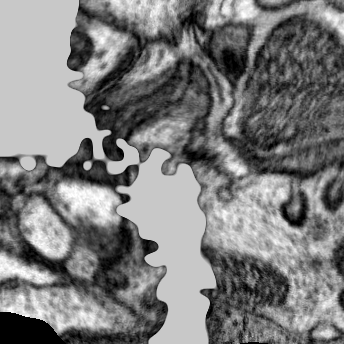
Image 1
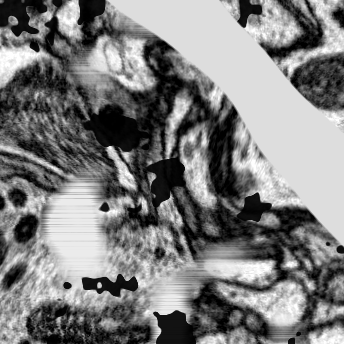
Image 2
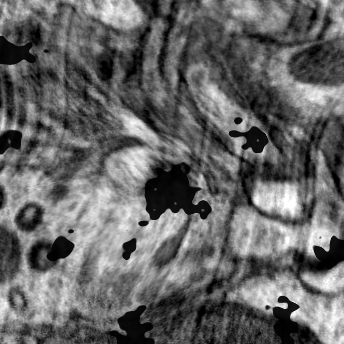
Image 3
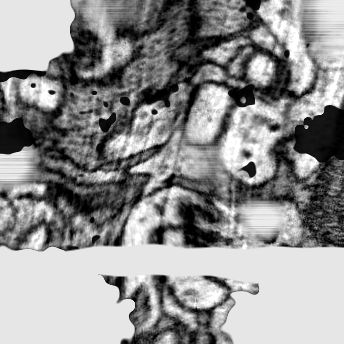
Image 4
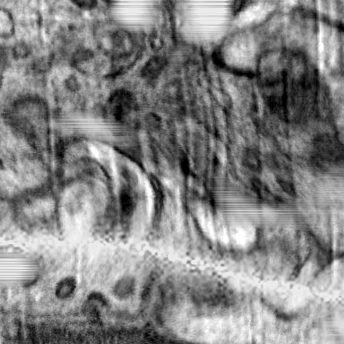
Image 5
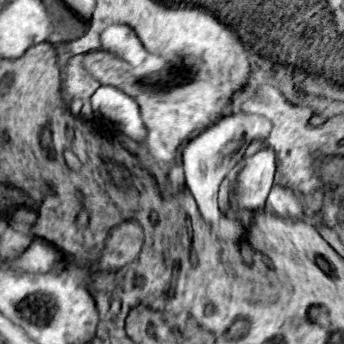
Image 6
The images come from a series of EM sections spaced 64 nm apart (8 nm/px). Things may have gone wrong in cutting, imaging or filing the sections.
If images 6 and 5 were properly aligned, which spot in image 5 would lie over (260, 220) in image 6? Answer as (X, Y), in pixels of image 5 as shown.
(51, 178)

